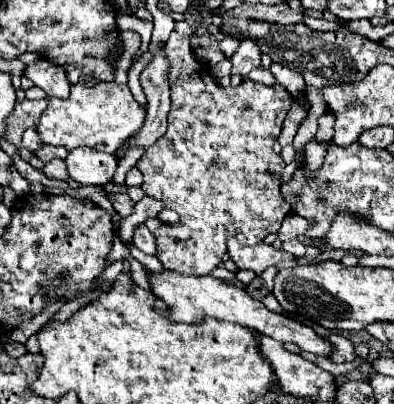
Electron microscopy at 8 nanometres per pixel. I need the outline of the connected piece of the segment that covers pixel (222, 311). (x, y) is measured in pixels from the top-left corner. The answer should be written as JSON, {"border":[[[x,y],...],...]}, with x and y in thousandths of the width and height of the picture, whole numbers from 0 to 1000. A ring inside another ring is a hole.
{"border":[[[404,668],[404,673],[378,673],[378,703],[383,703],[383,728],[404,738],[409,748],[424,752],[419,782],[444,792],[444,797],[470,797],[470,802],[495,802],[505,792],[505,777],[541,782],[556,792],[576,792],[591,802],[612,802],[627,812],[652,817],[657,827],[673,827],[703,847],[744,847],[754,851],[769,871],[794,871],[810,881],[835,881],[845,856],[820,842],[799,817],[784,807],[759,802],[744,787],[728,787],[718,777],[688,772],[668,757],[668,748],[642,743],[622,718],[607,718],[586,703],[571,703],[556,688],[541,683],[470,683],[439,668]]]}

